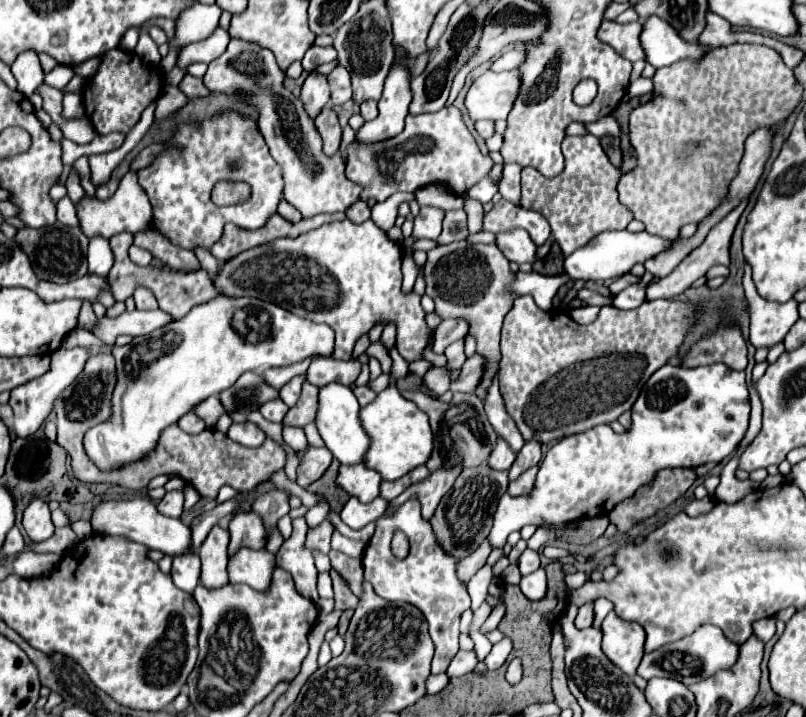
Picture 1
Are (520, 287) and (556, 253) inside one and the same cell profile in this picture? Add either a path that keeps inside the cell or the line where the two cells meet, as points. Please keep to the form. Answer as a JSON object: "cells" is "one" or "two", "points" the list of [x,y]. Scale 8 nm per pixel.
{"cells":"two","points":[[533,271],[539,272],[540,274],[546,276],[566,275]]}

